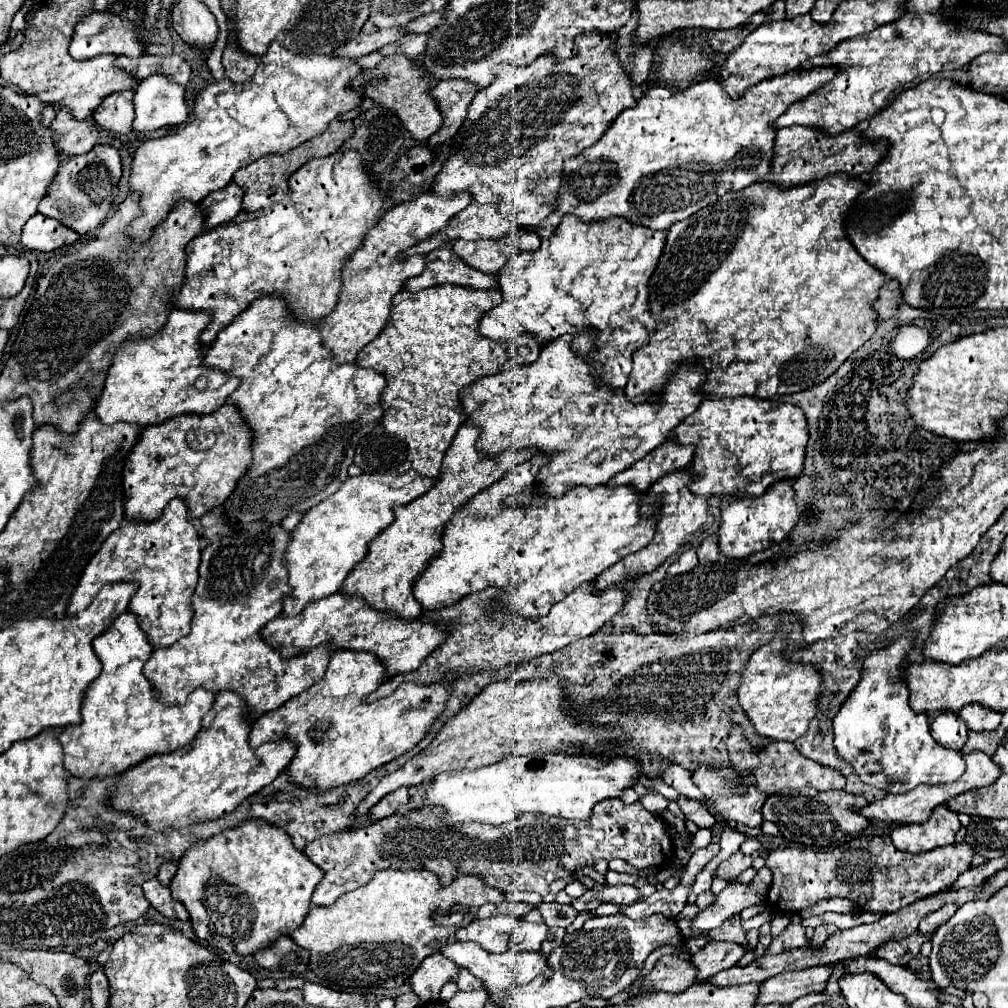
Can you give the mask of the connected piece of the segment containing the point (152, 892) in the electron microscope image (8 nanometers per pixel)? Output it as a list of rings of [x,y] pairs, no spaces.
[[[151,878],[151,880],[147,880],[143,884],[143,894],[149,900],[150,905],[156,910],[159,910],[161,914],[165,914],[169,918],[177,916],[181,920],[187,920],[189,918],[185,906],[179,900],[173,900],[171,890],[167,886],[163,886],[157,878]]]

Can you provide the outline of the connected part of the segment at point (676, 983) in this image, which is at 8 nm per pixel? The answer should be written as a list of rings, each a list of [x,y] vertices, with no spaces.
[[[665,954],[657,960],[655,968],[651,970],[651,974],[643,980],[643,992],[651,992],[651,988],[655,990],[663,990],[663,992],[683,992],[687,986],[691,986],[695,982],[695,966],[691,966],[691,960],[683,960],[681,956],[675,954]]]

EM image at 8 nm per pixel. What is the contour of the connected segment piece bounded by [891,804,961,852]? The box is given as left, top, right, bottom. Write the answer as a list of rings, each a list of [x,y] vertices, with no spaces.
[[[939,806],[931,812],[923,824],[901,824],[893,828],[891,840],[903,852],[927,852],[939,846],[953,844],[961,822],[957,814],[947,806]]]

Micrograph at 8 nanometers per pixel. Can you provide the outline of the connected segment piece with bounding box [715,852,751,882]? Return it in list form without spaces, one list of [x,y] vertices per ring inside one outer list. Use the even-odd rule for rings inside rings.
[[[737,852],[737,854],[733,854],[729,860],[725,860],[725,862],[719,864],[715,876],[725,878],[725,880],[729,882],[729,880],[733,880],[735,876],[739,876],[743,870],[747,870],[749,866],[751,866],[751,856],[745,856],[745,854],[741,854],[741,852]]]

